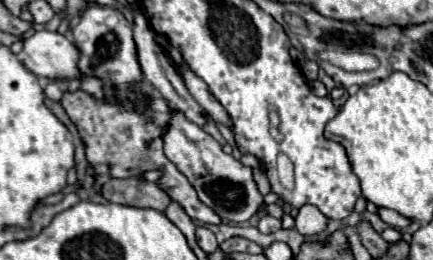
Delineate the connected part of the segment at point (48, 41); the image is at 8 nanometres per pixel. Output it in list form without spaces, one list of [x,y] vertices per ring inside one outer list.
[[[36,31],[32,37],[24,39],[20,61],[28,71],[48,81],[78,77],[78,49],[60,33]]]

